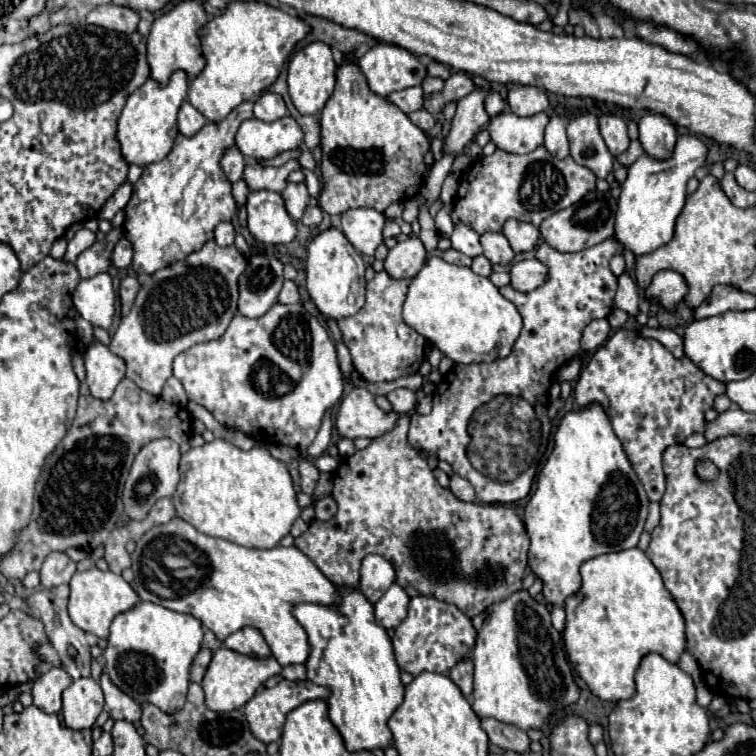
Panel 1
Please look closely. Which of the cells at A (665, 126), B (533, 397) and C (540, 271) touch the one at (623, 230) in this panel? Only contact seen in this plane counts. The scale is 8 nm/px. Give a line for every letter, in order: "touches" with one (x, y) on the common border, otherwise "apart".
A: touches (669, 156)
B: touches (619, 242)
C: apart

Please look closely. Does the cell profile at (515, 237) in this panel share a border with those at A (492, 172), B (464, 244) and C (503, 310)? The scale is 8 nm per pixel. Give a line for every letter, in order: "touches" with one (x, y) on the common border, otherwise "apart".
A: touches (515, 219)
B: apart
C: apart

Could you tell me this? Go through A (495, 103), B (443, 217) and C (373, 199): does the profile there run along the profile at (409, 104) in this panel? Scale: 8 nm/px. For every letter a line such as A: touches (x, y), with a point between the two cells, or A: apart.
A: apart
B: apart
C: touches (396, 106)

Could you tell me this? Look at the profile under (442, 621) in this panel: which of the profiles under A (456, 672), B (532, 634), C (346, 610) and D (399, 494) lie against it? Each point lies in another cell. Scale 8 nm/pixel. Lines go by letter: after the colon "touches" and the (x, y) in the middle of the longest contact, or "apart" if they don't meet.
A: touches (455, 663)
B: touches (474, 643)
C: touches (394, 655)
D: touches (444, 601)

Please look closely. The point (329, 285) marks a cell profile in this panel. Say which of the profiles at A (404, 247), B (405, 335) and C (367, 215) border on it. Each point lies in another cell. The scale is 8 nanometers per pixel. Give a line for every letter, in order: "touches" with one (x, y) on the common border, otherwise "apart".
A: apart
B: touches (361, 306)
C: touches (351, 243)

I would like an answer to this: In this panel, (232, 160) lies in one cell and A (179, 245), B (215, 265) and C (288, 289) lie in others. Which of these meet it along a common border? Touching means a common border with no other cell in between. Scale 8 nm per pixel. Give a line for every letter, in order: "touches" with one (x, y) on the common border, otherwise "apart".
A: touches (222, 167)
B: apart
C: apart

